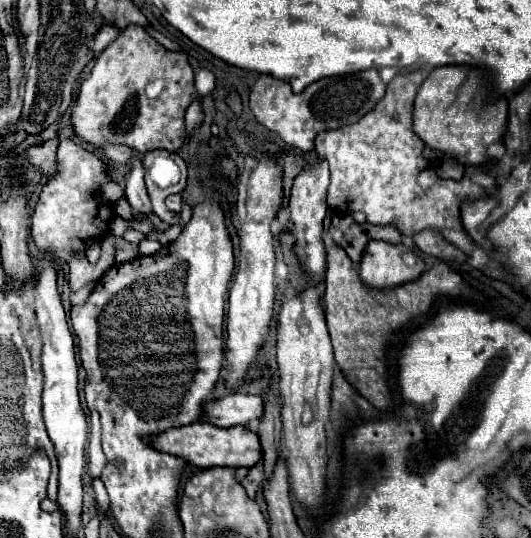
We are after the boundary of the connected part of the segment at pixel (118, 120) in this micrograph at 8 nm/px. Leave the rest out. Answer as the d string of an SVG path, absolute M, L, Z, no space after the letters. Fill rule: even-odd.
M129 25L95 59L91 73L81 83L79 97L71 107L71 125L83 141L95 147L101 147L101 143L123 143L139 153L153 149L179 151L185 141L185 111L195 97L193 69L187 55L165 49L145 27ZM157 79L163 81L163 89L151 99L145 89Z

